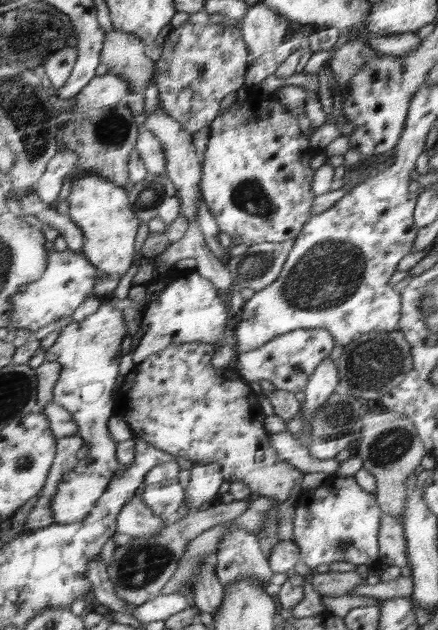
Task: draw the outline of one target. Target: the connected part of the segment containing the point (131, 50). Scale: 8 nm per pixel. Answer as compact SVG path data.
M113 30L107 33L101 62L106 64L109 72L122 76L130 82L133 93L148 90L152 86L152 78L156 74L156 61L147 55L147 44L132 32Z

